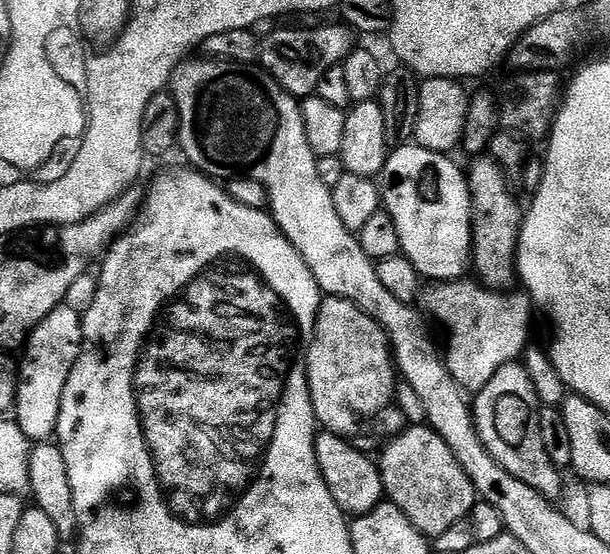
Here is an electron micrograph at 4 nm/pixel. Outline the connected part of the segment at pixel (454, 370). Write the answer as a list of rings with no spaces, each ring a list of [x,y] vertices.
[[[458,279],[454,282],[438,281],[430,284],[423,293],[424,312],[429,312],[445,328],[443,360],[449,374],[462,390],[476,391],[487,387],[495,371],[514,364],[524,354],[530,344],[529,328],[533,325],[535,306],[521,291],[510,292],[508,295],[494,295],[489,291],[476,293],[465,283]]]

